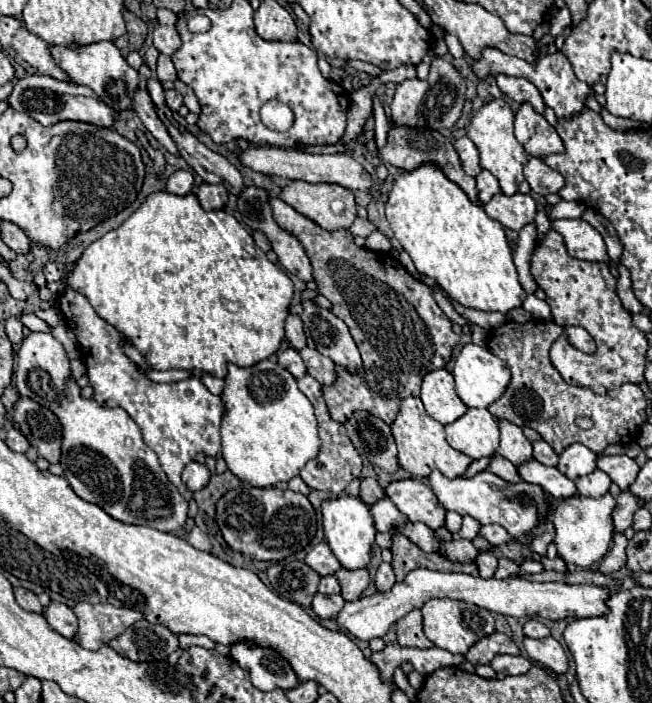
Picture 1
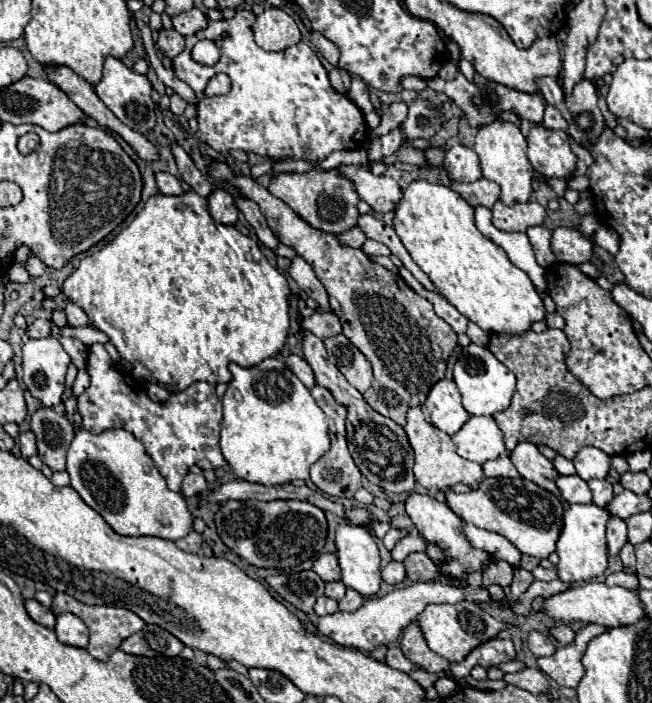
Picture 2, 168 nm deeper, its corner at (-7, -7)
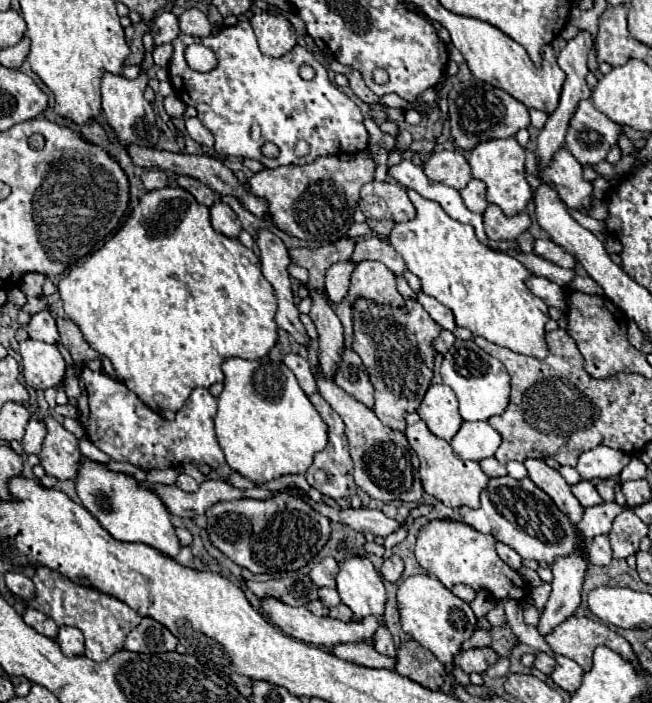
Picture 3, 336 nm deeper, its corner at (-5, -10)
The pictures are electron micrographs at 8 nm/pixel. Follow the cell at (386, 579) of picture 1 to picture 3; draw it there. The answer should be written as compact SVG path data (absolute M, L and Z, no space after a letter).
M398 555L388 557L388 559L384 561L382 569L380 569L382 577L384 577L386 581L390 581L390 583L396 583L396 581L402 577L402 571L404 571L404 563L402 563L402 559L400 559Z

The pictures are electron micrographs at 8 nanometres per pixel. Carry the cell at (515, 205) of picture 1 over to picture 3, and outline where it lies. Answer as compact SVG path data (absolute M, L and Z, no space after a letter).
M488 205L488 209L484 211L486 235L496 241L516 239L520 233L528 231L530 225L532 225L532 217L528 213L518 213L518 215L506 217L498 205Z

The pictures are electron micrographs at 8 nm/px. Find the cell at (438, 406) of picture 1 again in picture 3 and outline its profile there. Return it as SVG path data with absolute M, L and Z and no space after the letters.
M432 385L422 399L418 415L428 425L428 429L444 441L450 441L462 425L458 399L448 385Z

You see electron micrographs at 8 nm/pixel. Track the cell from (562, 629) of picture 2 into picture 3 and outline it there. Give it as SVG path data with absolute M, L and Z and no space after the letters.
M570 617L544 637L554 653L574 659L584 671L590 669L590 657L596 645L606 645L626 659L636 659L630 643L618 633L610 631L604 623L590 617Z

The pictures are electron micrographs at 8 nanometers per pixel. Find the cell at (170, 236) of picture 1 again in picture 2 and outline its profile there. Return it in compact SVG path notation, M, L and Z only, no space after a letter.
M196 192L148 198L146 206L112 242L80 262L64 280L62 292L88 314L94 328L108 336L122 360L144 366L134 368L136 378L160 384L170 394L182 392L198 380L228 382L230 362L250 368L276 356L290 328L286 278L270 266L252 238L234 226L214 222L206 210L206 198Z

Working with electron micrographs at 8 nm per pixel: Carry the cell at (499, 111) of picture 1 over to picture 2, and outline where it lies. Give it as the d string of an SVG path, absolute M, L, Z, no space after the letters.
M496 120L488 126L482 126L476 134L476 144L474 144L474 152L480 158L480 166L482 166L482 176L496 182L502 192L500 192L500 200L506 206L512 206L516 202L528 202L532 196L532 176L534 176L534 168L532 164L526 160L526 138L522 136L520 128L512 122L502 122Z

